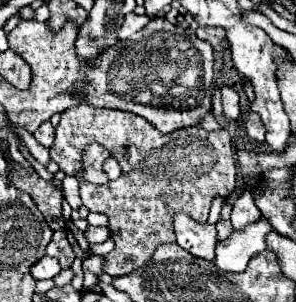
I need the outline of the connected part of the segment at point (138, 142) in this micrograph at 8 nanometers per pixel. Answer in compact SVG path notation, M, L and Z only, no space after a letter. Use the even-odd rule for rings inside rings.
M73 107L61 115L57 125L55 143L49 149L51 161L69 175L79 179L83 205L89 211L107 215L111 239L115 249L105 257L103 271L111 277L127 275L139 269L157 245L173 243L173 217L181 211L189 213L195 221L207 221L211 201L215 197L231 197L237 189L235 147L225 129L205 131L201 127L177 129L171 135L155 131L143 117L127 111ZM87 143L105 145L121 163L123 173L109 185L91 185L75 171L75 162L82 162L83 147Z

